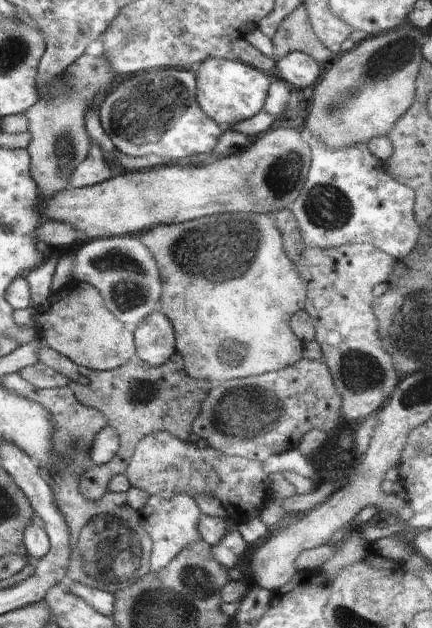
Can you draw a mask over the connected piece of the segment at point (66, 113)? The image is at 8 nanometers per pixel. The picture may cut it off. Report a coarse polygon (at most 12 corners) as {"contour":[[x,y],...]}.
{"contour":[[82,54],[71,91],[24,114],[30,175],[52,198],[88,155],[85,113],[115,74]]}

